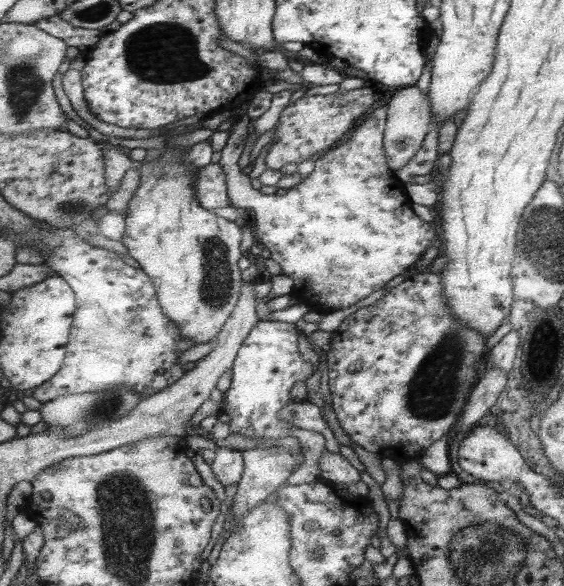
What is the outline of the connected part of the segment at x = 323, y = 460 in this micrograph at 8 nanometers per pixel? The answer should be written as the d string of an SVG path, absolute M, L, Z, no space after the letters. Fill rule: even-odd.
M324 451L319 458L320 479L338 484L358 484L362 480L360 470L354 468L340 453Z

